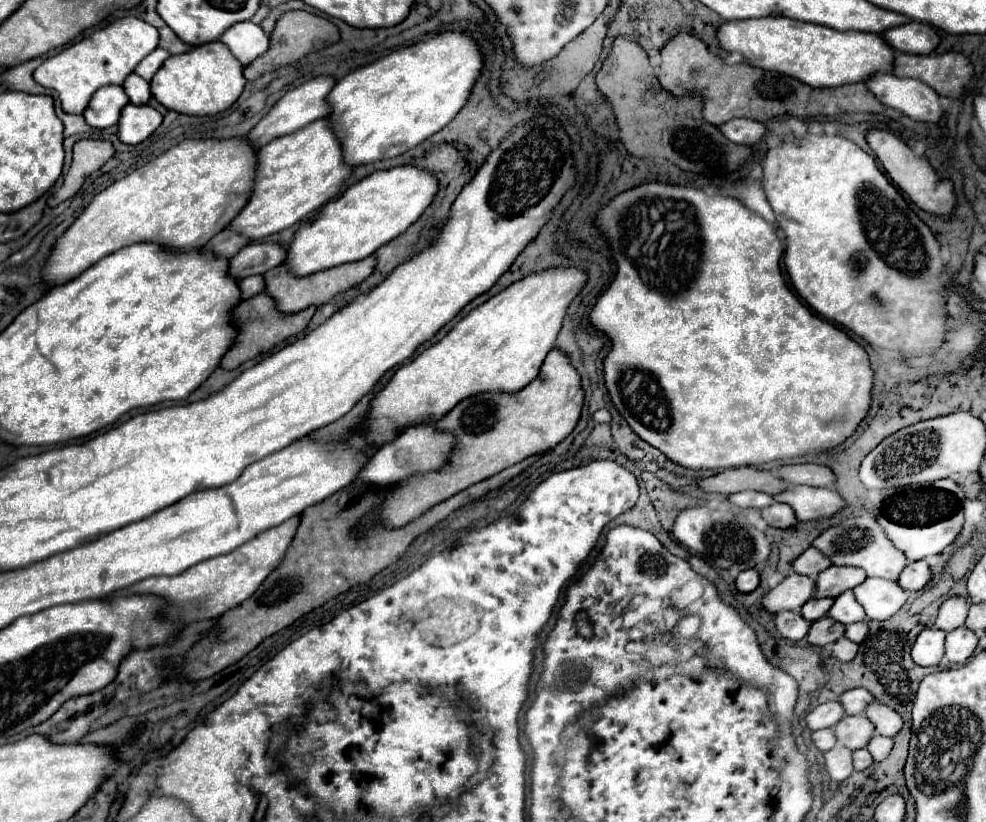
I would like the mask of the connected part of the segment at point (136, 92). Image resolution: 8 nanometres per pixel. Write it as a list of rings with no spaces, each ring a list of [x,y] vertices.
[[[130,73],[124,81],[124,91],[130,99],[130,103],[138,103],[138,105],[146,105],[148,99],[152,97],[150,95],[150,83],[144,81],[140,75],[136,73]]]

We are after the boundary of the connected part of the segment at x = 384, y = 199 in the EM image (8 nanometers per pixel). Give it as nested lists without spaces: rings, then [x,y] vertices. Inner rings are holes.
[[[400,165],[376,171],[356,185],[350,185],[338,199],[328,201],[314,219],[306,221],[296,231],[288,247],[286,263],[296,275],[310,275],[342,263],[360,261],[412,225],[432,203],[436,189],[436,175],[422,167]]]

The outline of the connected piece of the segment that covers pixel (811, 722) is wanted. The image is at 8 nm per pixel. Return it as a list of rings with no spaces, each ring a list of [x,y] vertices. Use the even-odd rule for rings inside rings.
[[[828,701],[828,703],[822,703],[818,705],[808,717],[806,717],[806,723],[812,731],[816,729],[824,729],[824,727],[834,727],[836,723],[840,723],[840,719],[846,715],[844,707],[840,701]]]

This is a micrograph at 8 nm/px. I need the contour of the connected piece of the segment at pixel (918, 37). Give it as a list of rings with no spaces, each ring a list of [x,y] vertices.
[[[910,21],[906,25],[888,29],[882,37],[892,49],[912,55],[930,55],[940,43],[938,33],[928,23],[920,21]]]

